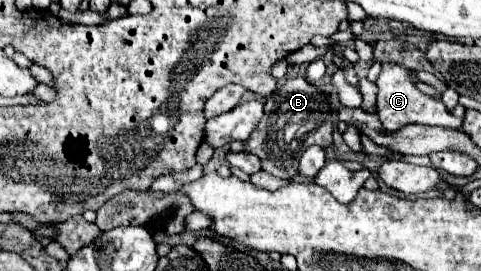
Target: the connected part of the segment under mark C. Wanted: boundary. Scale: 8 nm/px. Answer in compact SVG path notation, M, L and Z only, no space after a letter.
M382 64L380 76L376 80L378 86L378 116L384 122L384 128L390 130L400 130L406 124L424 124L424 126L442 126L459 130L462 127L463 119L452 116L446 106L438 98L430 98L424 92L420 92L412 80L410 74L404 66L398 64Z

